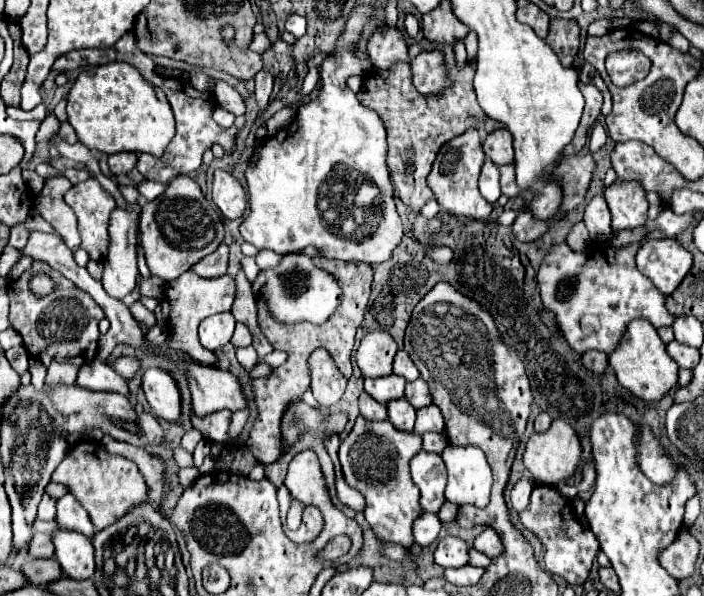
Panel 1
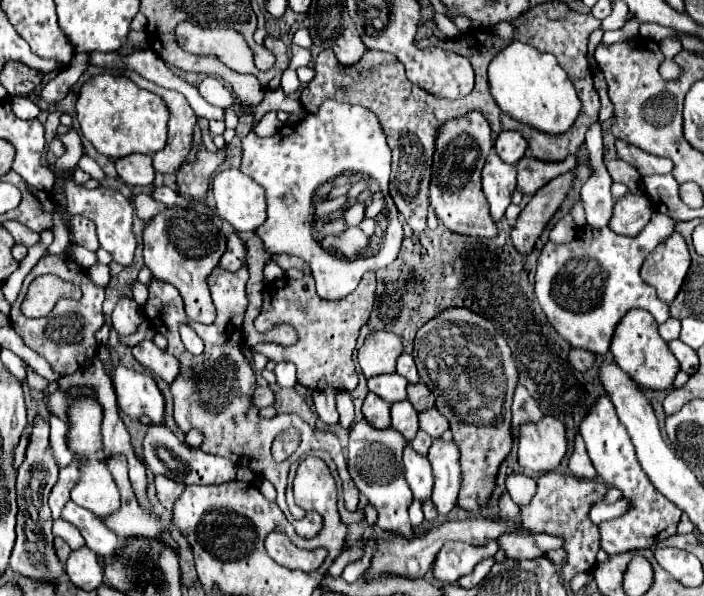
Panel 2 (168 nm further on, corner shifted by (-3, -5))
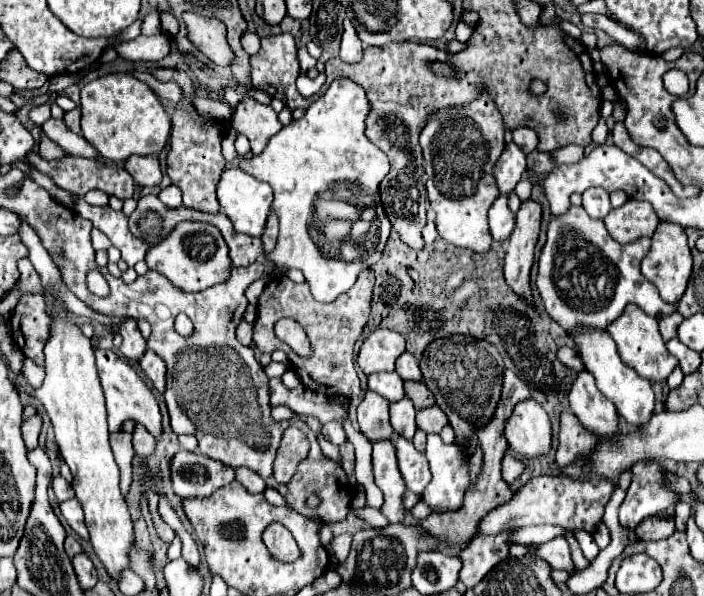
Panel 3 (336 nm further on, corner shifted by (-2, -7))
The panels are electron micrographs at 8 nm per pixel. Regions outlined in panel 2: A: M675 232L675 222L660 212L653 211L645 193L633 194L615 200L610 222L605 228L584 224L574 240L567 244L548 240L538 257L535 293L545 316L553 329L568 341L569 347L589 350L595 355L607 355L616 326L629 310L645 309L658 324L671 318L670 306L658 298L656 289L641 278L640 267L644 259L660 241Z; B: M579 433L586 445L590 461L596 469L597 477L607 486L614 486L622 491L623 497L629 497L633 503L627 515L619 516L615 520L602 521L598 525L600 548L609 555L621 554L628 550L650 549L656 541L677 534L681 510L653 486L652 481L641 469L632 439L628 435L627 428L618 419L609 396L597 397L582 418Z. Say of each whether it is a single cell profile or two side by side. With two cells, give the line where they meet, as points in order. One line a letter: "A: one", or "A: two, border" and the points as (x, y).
A: two, border (653, 211), (646, 225), (634, 235), (625, 236), (615, 233), (607, 226)
B: one

